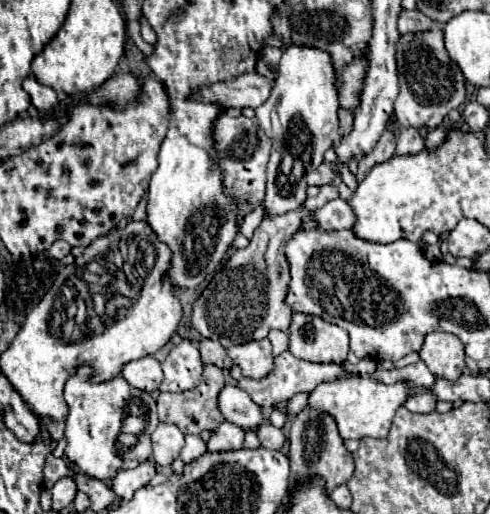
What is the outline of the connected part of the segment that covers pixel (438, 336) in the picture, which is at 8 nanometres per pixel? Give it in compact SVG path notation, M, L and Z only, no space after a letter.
M433 331L425 337L419 351L421 359L427 363L431 373L455 381L465 371L465 351L461 339L451 333Z

